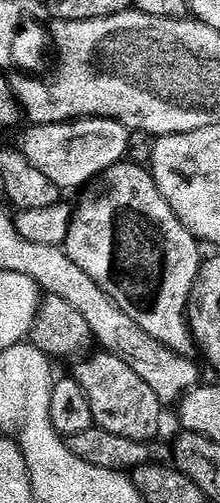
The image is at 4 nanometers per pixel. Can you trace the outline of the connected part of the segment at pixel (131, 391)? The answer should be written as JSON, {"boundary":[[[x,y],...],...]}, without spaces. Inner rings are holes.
{"boundary":[[[95,353],[86,361],[76,362],[74,367],[73,378],[79,382],[81,389],[85,389],[85,397],[89,397],[89,409],[93,409],[96,427],[137,443],[150,444],[151,439],[158,437],[164,404],[159,402],[157,393],[153,393],[153,389],[149,389],[149,385],[145,385],[145,381],[141,381],[141,377],[137,377],[137,373],[121,361],[119,355]]]}

